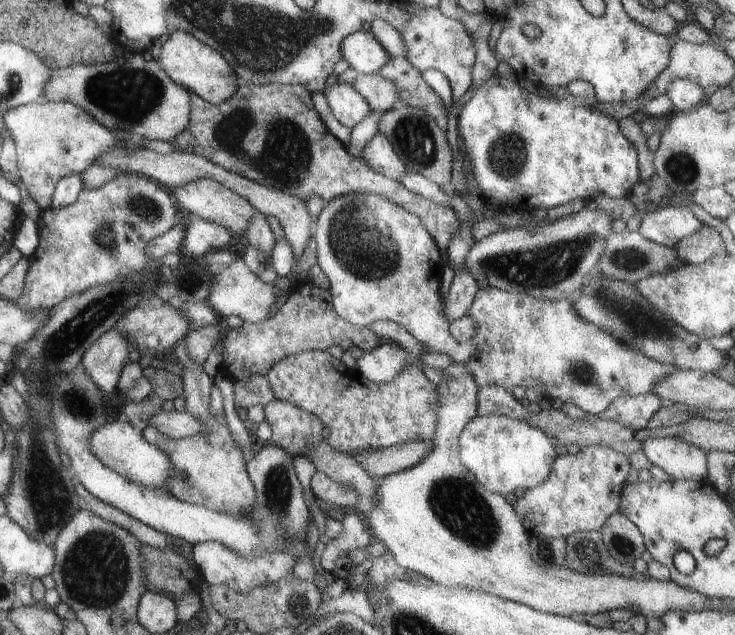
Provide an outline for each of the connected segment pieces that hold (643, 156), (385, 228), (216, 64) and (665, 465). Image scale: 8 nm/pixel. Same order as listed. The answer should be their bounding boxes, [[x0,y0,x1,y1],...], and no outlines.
[[617,116,655,182],[311,194,475,364],[159,32,239,106],[641,438,707,482]]

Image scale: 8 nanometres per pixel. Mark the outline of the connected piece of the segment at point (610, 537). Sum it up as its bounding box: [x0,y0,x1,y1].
[599,512,645,564]

